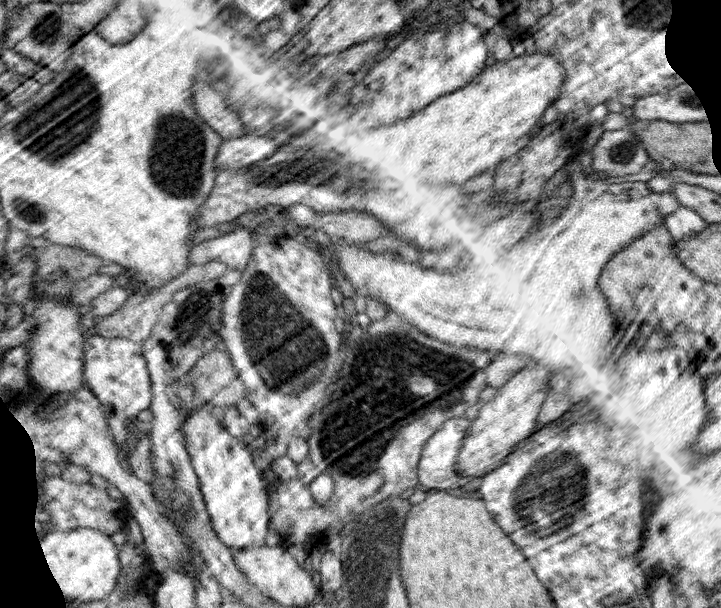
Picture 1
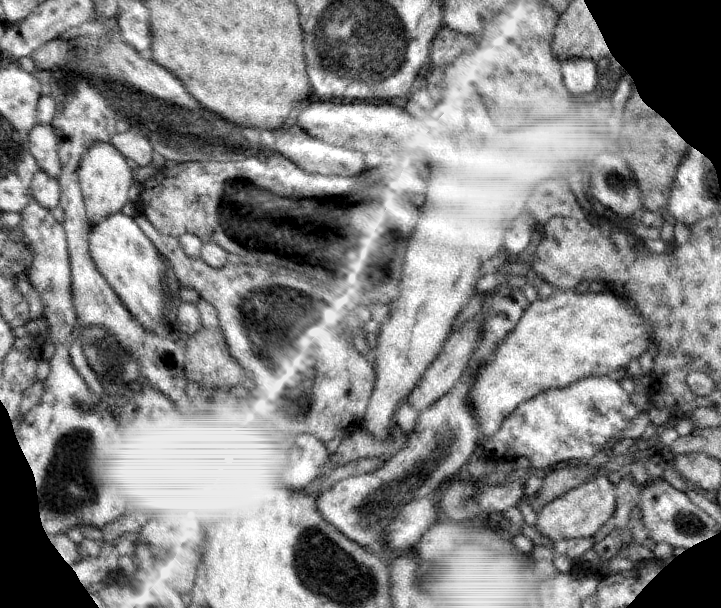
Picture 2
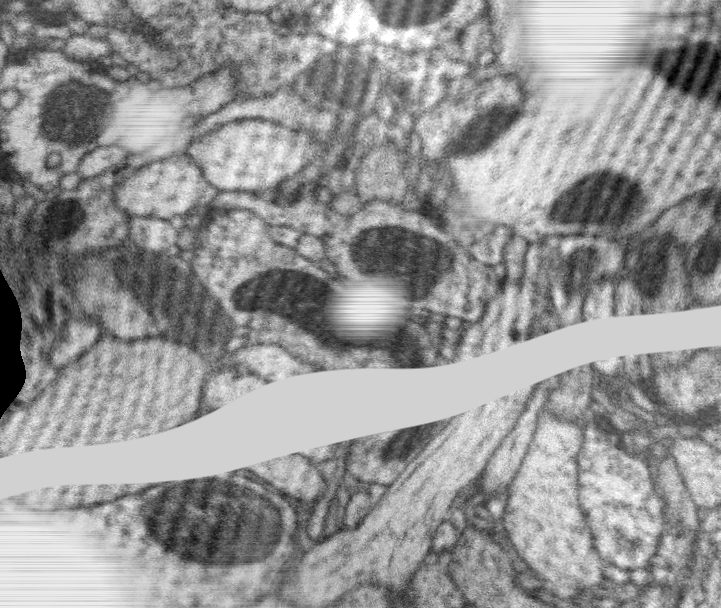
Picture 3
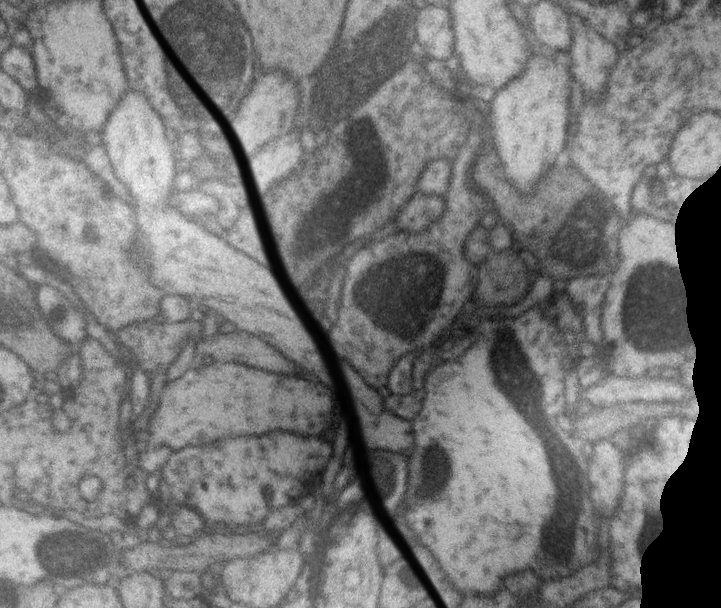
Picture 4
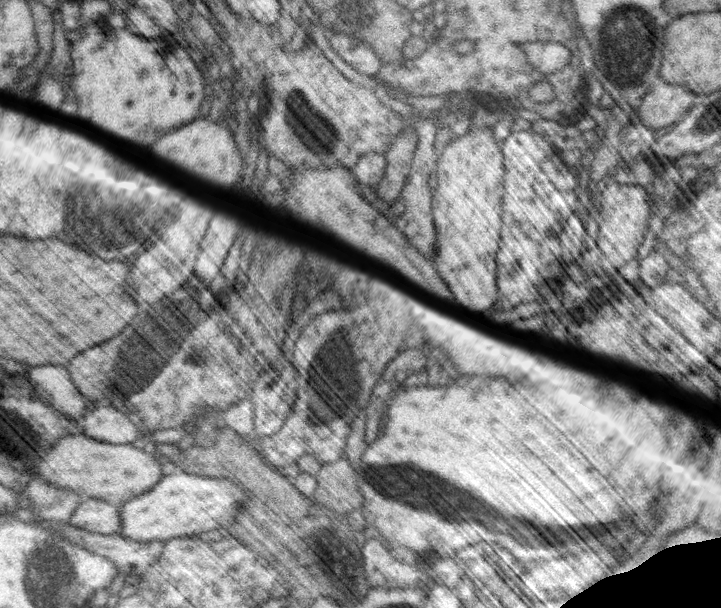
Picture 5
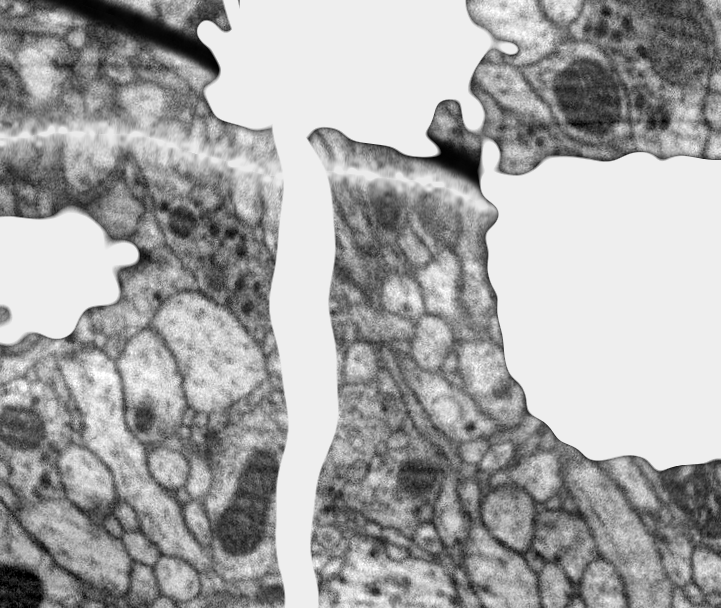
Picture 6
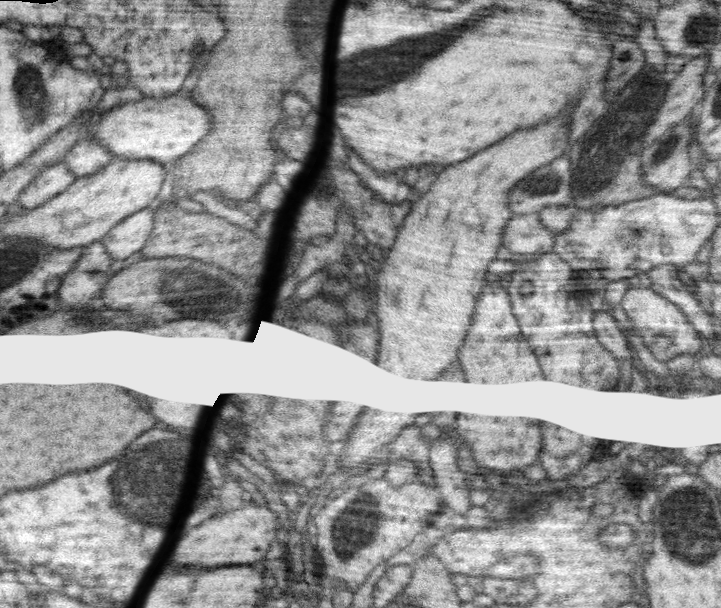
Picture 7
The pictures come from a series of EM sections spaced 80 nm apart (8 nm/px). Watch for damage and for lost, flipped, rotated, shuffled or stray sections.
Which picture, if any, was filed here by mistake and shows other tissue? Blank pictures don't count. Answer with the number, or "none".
6

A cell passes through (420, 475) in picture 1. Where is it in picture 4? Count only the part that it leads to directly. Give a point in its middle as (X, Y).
(278, 159)

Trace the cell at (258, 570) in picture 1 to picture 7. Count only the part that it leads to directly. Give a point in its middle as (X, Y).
(80, 218)

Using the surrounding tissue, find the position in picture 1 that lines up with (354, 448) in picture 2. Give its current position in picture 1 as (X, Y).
(271, 226)

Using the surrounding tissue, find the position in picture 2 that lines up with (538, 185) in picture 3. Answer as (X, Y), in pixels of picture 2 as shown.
(272, 524)

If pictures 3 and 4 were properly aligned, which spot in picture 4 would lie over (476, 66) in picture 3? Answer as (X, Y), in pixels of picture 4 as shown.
(574, 367)

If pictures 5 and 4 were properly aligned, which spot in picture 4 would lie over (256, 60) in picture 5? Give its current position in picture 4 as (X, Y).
(51, 191)

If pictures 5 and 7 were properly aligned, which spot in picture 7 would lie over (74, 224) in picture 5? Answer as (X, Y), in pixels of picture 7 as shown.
(118, 480)

